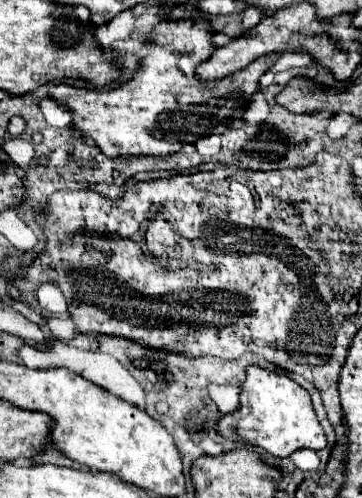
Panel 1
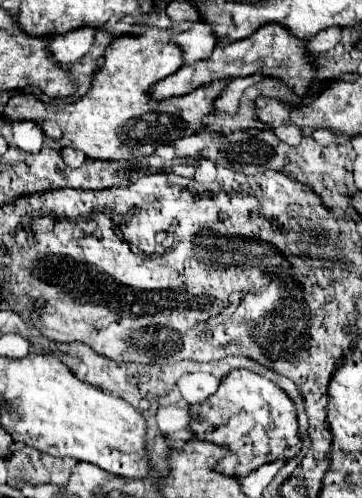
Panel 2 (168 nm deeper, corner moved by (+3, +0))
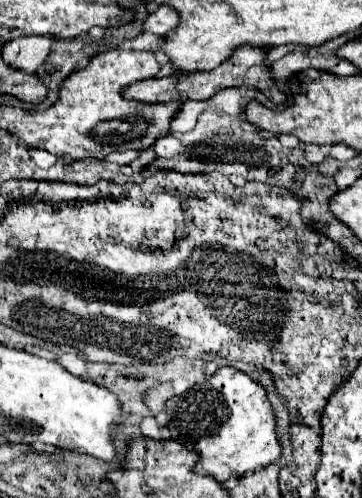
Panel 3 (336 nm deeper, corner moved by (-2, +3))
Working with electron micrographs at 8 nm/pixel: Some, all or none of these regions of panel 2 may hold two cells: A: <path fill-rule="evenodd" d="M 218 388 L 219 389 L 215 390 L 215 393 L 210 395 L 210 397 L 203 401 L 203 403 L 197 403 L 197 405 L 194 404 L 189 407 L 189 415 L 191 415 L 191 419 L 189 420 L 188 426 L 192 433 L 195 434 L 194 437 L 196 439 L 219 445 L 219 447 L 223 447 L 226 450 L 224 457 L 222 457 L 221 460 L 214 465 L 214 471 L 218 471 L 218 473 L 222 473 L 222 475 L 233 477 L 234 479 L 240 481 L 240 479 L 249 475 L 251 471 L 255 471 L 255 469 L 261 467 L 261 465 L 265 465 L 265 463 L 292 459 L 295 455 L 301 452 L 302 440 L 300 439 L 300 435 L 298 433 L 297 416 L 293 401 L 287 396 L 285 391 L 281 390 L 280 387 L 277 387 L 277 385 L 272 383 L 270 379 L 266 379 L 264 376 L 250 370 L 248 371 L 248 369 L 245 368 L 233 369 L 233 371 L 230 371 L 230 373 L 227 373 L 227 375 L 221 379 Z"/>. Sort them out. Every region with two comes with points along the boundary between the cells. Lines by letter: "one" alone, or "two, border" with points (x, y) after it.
A: one

